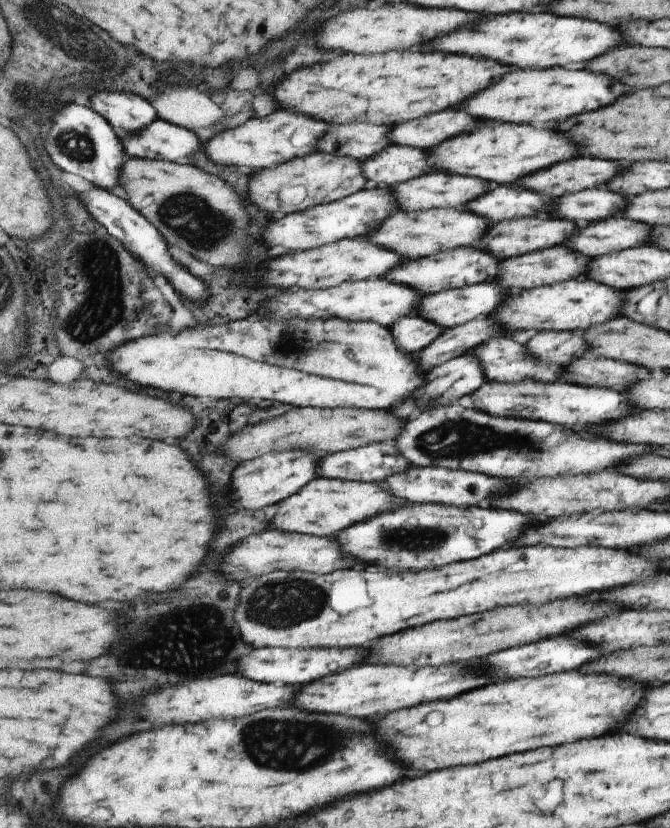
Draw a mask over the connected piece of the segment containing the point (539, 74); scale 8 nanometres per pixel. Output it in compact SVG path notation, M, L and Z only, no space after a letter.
M529 68L529 70L511 70L505 78L493 82L489 90L483 90L471 100L465 100L459 108L467 114L485 120L503 120L513 124L531 124L531 126L549 126L555 128L557 122L571 118L581 112L593 112L597 108L613 104L623 96L627 88L619 82L611 82L605 74L593 74L587 70L565 70L565 68Z

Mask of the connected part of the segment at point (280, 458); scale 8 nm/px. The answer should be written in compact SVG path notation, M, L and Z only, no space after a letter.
M288 450L269 451L269 454L263 454L259 458L255 458L255 460L241 462L233 470L233 482L231 482L235 506L237 508L245 508L245 510L255 510L255 508L263 508L267 504L275 504L275 502L295 494L297 490L303 488L303 485L315 478L318 458L313 456L311 452Z

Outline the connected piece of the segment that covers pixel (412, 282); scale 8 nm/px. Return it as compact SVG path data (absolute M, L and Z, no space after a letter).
M455 247L451 250L433 252L429 256L417 258L417 260L404 258L401 260L401 264L391 268L381 278L387 282L409 286L409 288L420 292L421 295L429 295L441 290L471 286L487 280L491 281L493 276L497 274L499 262L500 260L491 256L489 252L481 252L481 250L475 250L471 247Z

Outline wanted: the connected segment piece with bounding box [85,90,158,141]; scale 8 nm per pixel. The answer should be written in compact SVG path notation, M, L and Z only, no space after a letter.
M101 90L99 94L91 92L85 103L109 122L120 141L123 132L137 132L158 118L149 101L137 94L125 94L123 91Z

